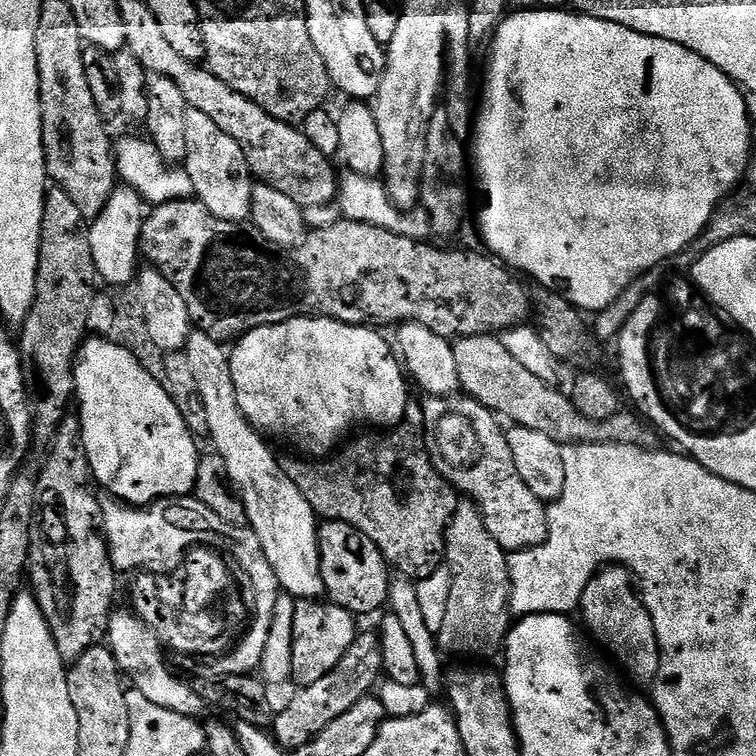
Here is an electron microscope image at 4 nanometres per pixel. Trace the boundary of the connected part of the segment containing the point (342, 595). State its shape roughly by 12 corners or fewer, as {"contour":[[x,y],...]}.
{"contour":[[341,520],[319,525],[327,599],[363,618],[388,602],[382,550]]}

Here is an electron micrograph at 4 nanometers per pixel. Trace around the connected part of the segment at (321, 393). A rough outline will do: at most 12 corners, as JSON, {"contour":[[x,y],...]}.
{"contour":[[296,316],[228,358],[242,414],[312,458],[399,425],[372,326]]}

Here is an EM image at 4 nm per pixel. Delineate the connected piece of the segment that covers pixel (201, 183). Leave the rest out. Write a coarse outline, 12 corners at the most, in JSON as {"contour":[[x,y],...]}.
{"contour":[[186,114],[182,162],[195,199],[235,224],[252,215],[242,146]]}

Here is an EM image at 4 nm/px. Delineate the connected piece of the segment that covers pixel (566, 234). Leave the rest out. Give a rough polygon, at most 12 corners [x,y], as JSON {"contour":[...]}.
{"contour":[[575,10],[505,16],[483,247],[599,314],[753,155],[740,85]]}

